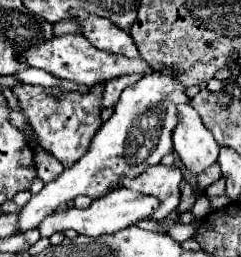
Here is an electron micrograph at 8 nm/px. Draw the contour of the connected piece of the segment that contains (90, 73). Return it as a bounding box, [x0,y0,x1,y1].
[21,35,153,87]

